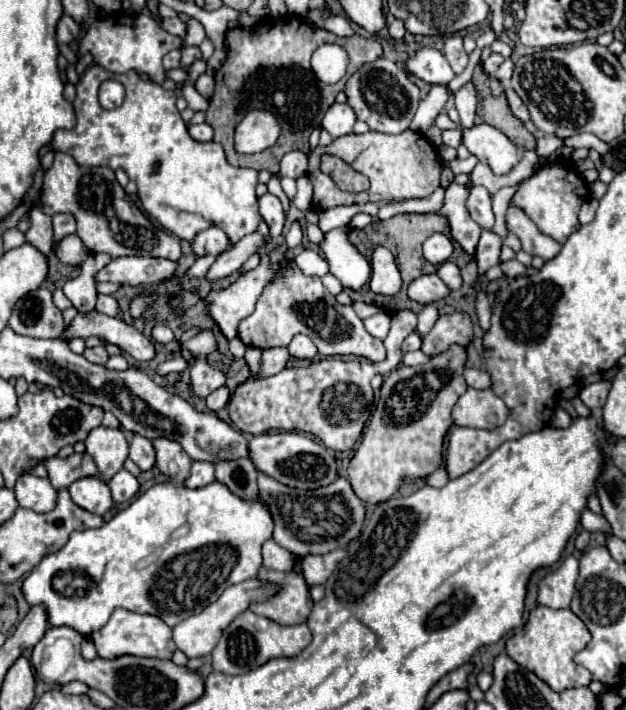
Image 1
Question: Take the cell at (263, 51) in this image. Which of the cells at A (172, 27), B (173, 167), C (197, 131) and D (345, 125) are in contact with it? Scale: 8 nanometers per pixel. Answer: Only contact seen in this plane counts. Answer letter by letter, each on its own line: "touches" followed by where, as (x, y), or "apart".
A: apart
B: touches (228, 160)
C: touches (210, 127)
D: touches (325, 113)

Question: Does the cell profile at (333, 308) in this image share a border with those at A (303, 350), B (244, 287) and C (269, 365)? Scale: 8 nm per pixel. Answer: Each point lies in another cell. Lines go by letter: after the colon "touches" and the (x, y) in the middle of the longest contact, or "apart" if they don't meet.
A: touches (308, 337)
B: touches (256, 302)
C: touches (274, 347)

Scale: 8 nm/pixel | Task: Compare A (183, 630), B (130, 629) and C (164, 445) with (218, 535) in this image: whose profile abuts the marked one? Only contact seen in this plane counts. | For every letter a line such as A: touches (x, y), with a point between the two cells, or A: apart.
A: touches (213, 601)
B: touches (136, 613)
C: touches (175, 483)

